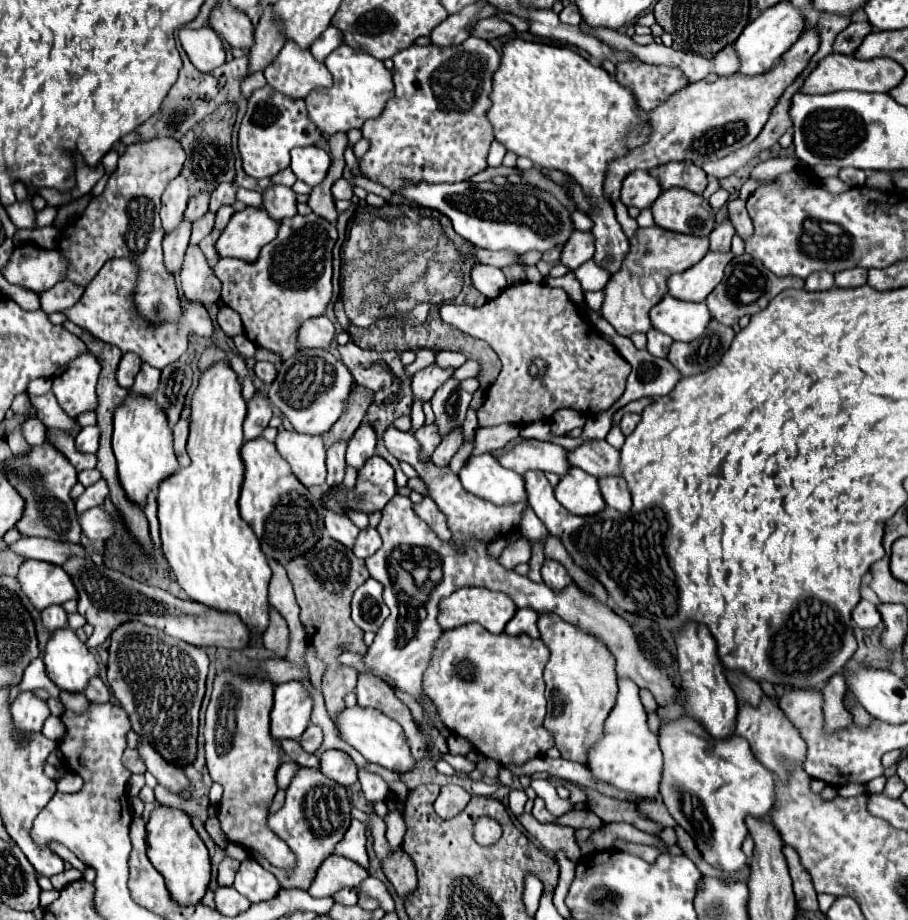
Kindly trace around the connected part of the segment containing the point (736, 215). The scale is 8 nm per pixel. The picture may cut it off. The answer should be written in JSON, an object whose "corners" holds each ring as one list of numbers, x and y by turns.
{"corners":[[737,198,737,200,731,200,729,204,729,220,731,224,735,224,735,230,741,238,747,238,753,234,753,224,751,224,751,218,749,218,749,212,747,212,747,206,745,206,745,200]]}

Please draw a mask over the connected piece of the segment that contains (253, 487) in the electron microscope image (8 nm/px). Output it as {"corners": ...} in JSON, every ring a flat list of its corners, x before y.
{"corners":[[257,438,245,442,241,448,241,458,245,464,245,480,239,498,241,518,251,526,257,540,261,542,261,550,267,558,277,560,279,564,287,564,293,556,303,556,321,540,325,532,325,510,315,492,305,488,291,472,285,458,279,456,275,444,265,438]]}

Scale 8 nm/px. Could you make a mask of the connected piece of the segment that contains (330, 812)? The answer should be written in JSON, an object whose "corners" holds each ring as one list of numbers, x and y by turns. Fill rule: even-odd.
{"corners":[[301,768,287,788,285,806,269,816,269,828,293,850,297,862,293,868,275,868,265,862,265,868,277,876,281,888,307,890,313,880,313,870,331,854,335,844,343,838,351,822,351,802,341,784,323,776,317,768]]}

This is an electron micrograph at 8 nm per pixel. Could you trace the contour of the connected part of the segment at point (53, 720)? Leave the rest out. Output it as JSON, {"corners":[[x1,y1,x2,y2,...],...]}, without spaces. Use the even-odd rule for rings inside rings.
{"corners":[[49,716,45,720,41,734,45,734,53,742,61,742,63,736,65,736,65,724,61,724,61,718,57,718,57,716]]}

